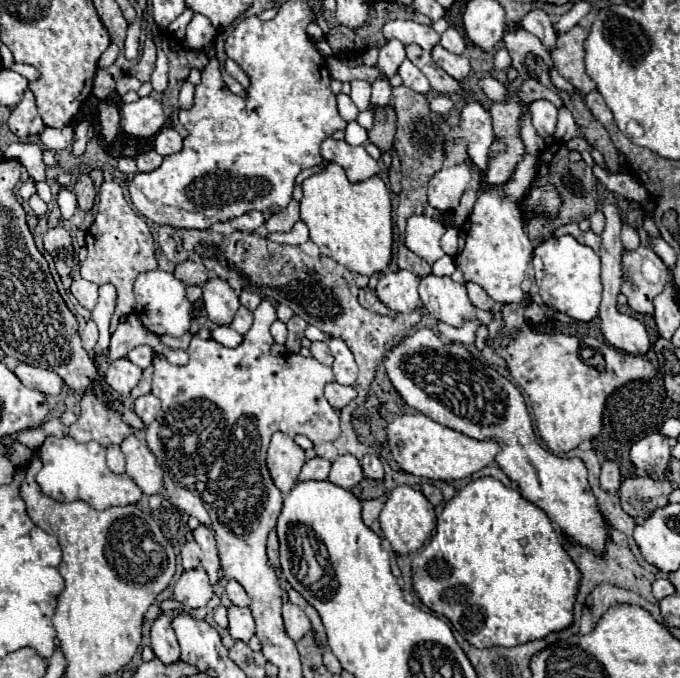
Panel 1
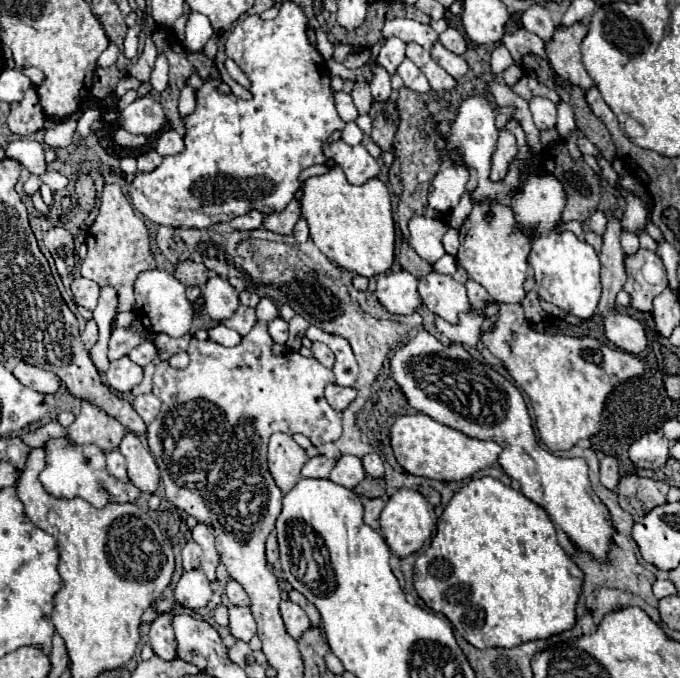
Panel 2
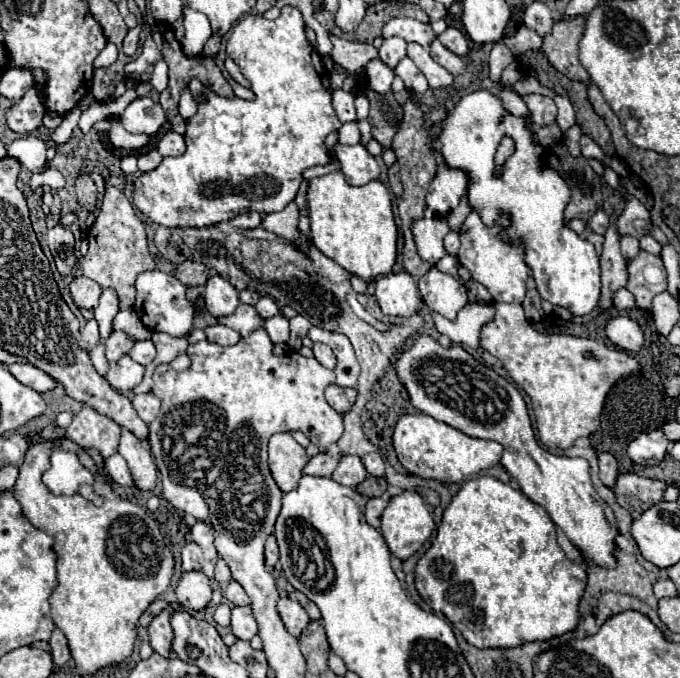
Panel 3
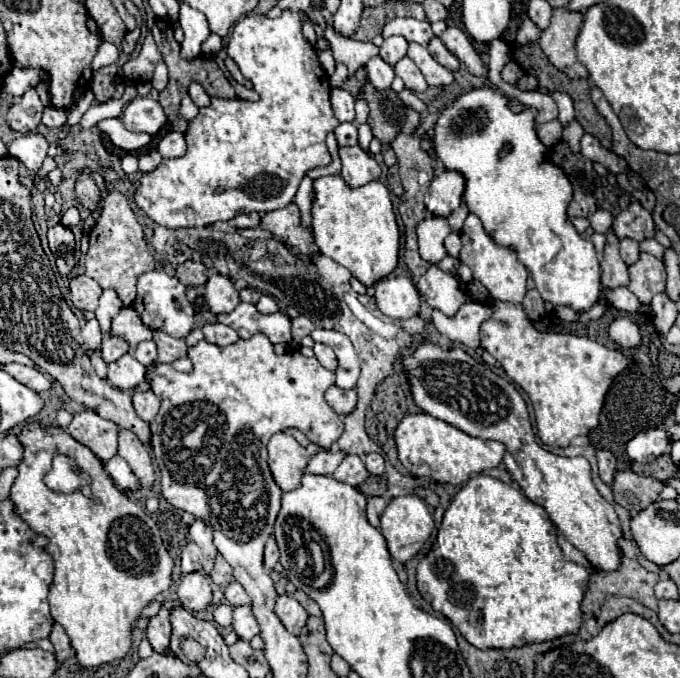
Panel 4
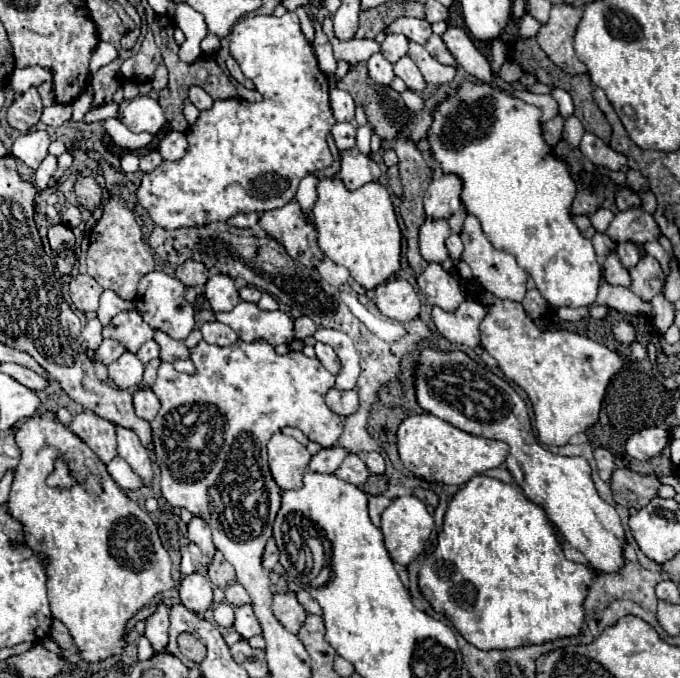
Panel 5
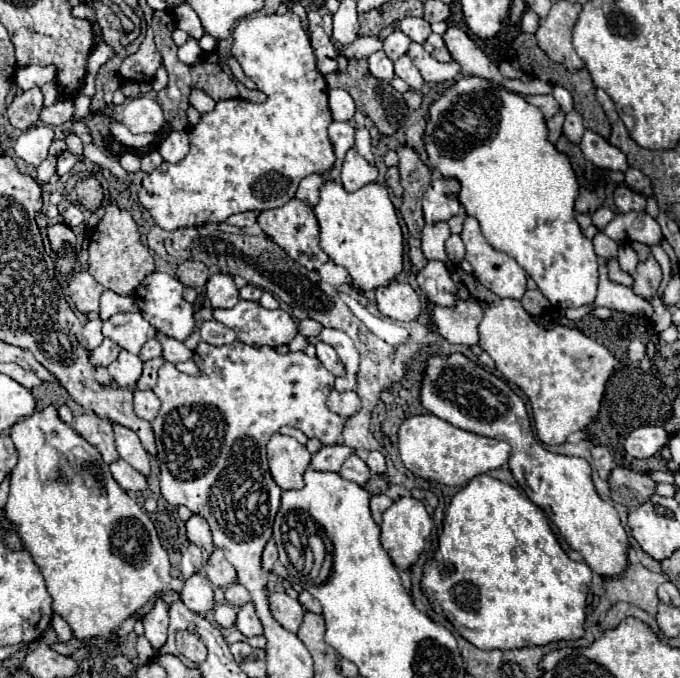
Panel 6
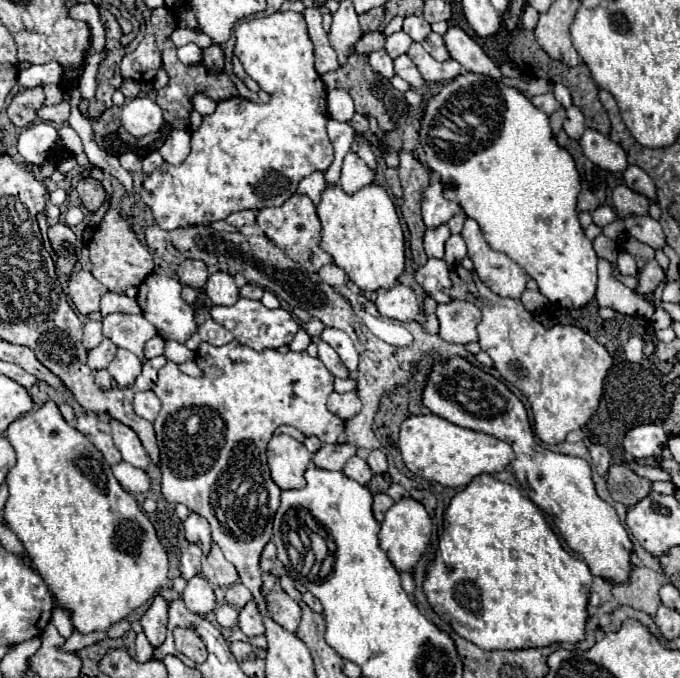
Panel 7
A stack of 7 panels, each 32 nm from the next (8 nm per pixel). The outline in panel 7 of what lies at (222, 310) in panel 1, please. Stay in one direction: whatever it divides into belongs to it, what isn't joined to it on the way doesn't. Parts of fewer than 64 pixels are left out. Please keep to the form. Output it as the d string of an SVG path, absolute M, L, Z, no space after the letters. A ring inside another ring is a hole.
M216 272L206 282L206 294L214 306L232 306L240 298L234 278L228 272Z

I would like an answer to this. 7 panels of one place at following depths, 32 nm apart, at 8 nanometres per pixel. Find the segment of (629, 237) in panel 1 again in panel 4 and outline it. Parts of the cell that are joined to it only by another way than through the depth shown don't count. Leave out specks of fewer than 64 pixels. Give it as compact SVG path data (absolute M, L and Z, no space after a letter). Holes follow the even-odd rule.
M632 238L620 240L620 256L622 256L622 260L624 260L626 264L634 264L638 254L640 254L638 240L632 240Z

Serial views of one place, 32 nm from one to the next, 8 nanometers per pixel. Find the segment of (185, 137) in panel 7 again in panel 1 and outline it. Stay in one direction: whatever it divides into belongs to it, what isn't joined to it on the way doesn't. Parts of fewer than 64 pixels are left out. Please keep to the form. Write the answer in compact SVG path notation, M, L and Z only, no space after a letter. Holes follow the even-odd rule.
M162 128L154 140L154 148L162 156L170 156L182 150L182 136L174 128Z

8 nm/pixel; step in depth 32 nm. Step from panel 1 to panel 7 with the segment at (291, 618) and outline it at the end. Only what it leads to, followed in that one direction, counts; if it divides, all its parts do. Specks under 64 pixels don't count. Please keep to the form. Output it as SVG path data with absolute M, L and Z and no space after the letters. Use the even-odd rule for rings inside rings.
M284 590L280 592L270 592L266 596L266 604L268 604L268 612L270 616L288 632L296 632L300 618L302 618L302 608L298 602L294 602Z

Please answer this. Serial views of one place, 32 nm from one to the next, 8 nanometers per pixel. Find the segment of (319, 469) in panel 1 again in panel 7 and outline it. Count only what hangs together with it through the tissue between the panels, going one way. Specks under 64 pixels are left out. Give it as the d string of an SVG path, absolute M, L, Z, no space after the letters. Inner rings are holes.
M324 444L314 456L312 464L322 470L342 470L344 462L356 454L356 448L350 444Z

